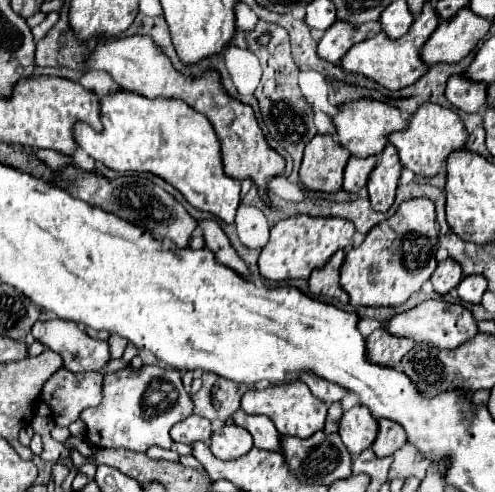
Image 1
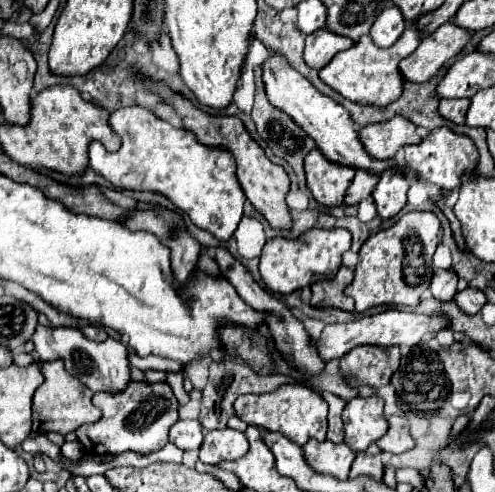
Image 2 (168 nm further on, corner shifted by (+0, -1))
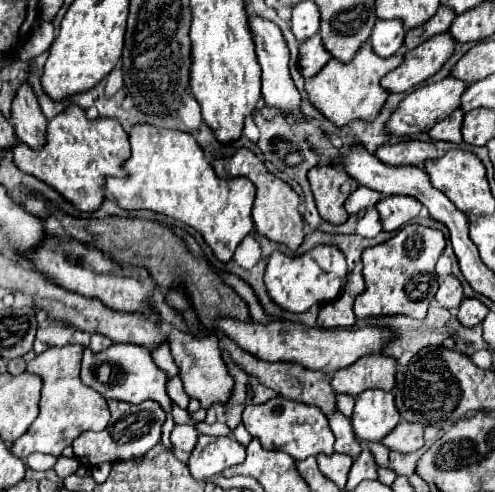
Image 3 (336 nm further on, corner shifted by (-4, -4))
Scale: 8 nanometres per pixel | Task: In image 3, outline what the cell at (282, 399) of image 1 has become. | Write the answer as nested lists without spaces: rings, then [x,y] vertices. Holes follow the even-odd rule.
[[[282,396],[272,398],[266,404],[258,404],[258,406],[246,406],[244,414],[242,414],[242,424],[246,426],[246,430],[256,436],[260,440],[260,444],[266,450],[282,450],[286,454],[290,454],[294,460],[304,460],[308,456],[316,456],[320,452],[324,454],[332,454],[332,446],[334,446],[334,434],[328,426],[328,420],[324,416],[324,412],[318,406],[310,406],[310,404],[302,404],[296,400],[286,400]]]

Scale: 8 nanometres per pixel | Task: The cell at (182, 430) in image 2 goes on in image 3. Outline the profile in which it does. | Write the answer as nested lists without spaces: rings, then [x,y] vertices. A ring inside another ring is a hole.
[[[174,426],[170,440],[176,450],[190,454],[190,450],[194,450],[198,442],[198,430],[194,426]]]

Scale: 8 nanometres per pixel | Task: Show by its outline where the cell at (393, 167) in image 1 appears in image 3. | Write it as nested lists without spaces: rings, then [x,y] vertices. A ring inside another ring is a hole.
[[[384,196],[378,204],[376,210],[380,214],[380,220],[384,224],[386,232],[398,230],[402,224],[418,216],[422,204],[416,198],[406,198],[406,196]]]

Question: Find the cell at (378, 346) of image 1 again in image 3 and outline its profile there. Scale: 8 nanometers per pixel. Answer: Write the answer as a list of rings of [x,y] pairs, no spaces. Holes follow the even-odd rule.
[[[368,354],[358,358],[348,368],[334,372],[332,388],[334,392],[344,392],[352,396],[358,396],[370,388],[380,388],[388,392],[394,388],[396,368],[396,358],[384,354]]]

